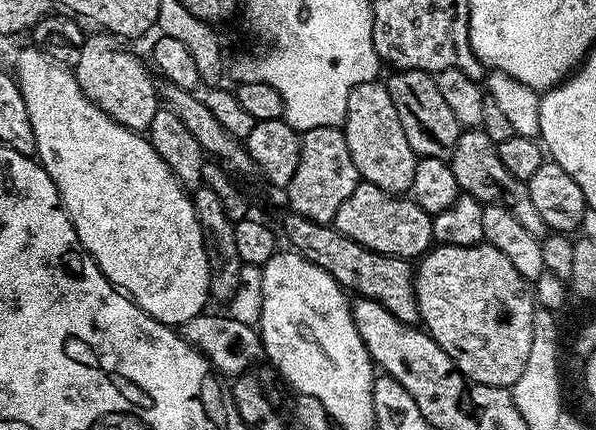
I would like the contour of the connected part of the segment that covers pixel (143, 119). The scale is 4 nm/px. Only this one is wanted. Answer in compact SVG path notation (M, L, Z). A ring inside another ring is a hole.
M95 30L92 36L90 33L84 39L80 47L80 58L73 71L79 89L89 98L89 102L109 114L113 122L125 126L131 132L143 134L148 131L153 116L161 108L157 80L149 71L148 65L143 65L133 53L127 52L126 47L128 45L120 37Z

